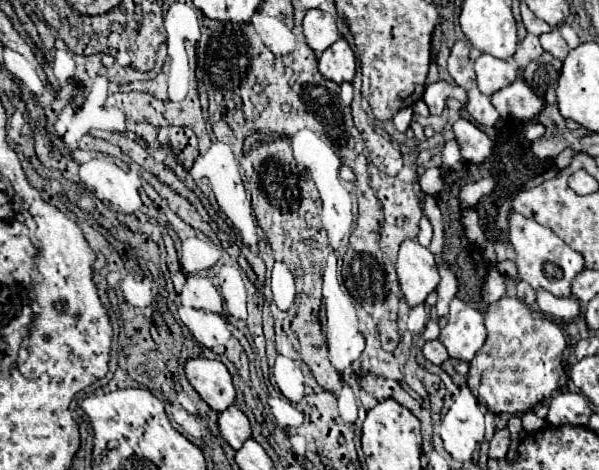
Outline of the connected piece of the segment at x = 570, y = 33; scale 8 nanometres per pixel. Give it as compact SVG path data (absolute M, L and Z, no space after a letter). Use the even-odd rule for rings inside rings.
M561 24L561 26L559 26L559 34L561 34L561 36L563 36L563 40L569 44L569 48L577 48L577 46L581 44L581 40L579 40L577 32L575 32L569 24Z

